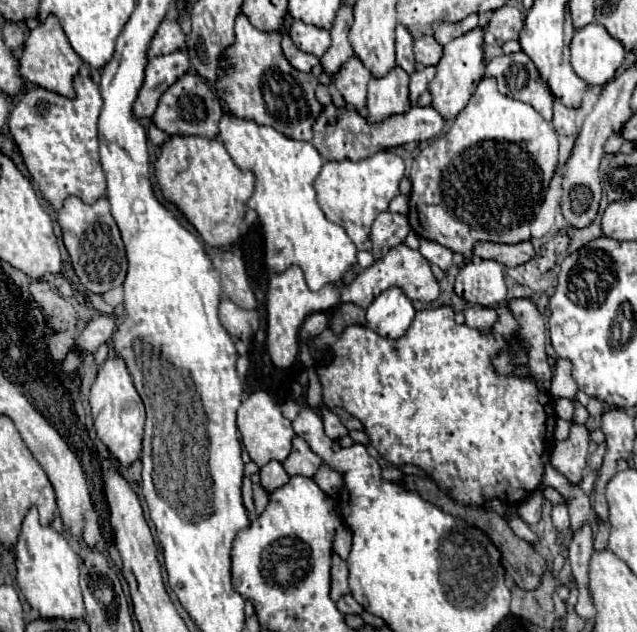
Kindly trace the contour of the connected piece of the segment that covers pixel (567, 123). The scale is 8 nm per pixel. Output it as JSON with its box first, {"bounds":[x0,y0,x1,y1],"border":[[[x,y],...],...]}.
{"bounds":[553,100,577,136],"border":[[[555,100],[555,106],[553,106],[553,128],[559,136],[575,136],[577,134],[575,110],[563,106],[559,100]]]}

